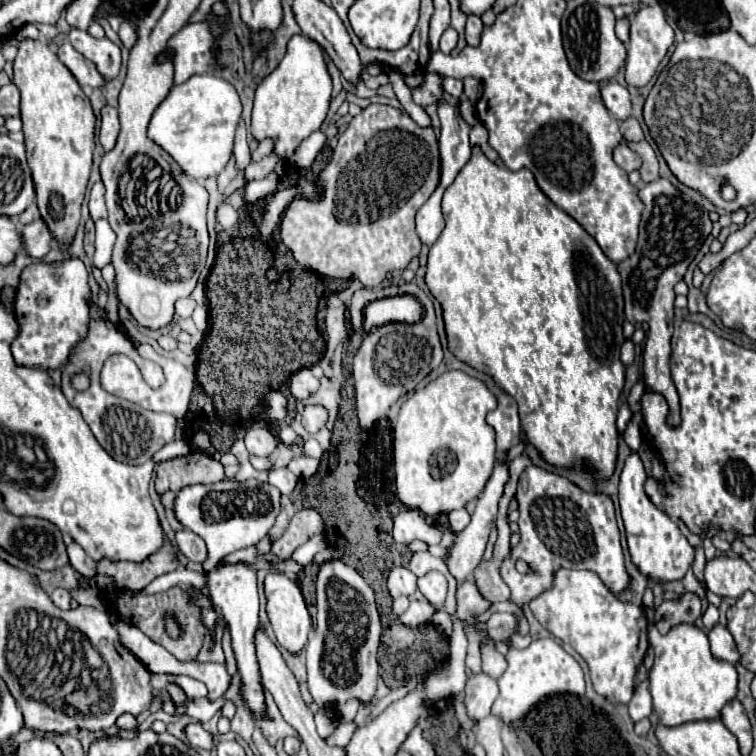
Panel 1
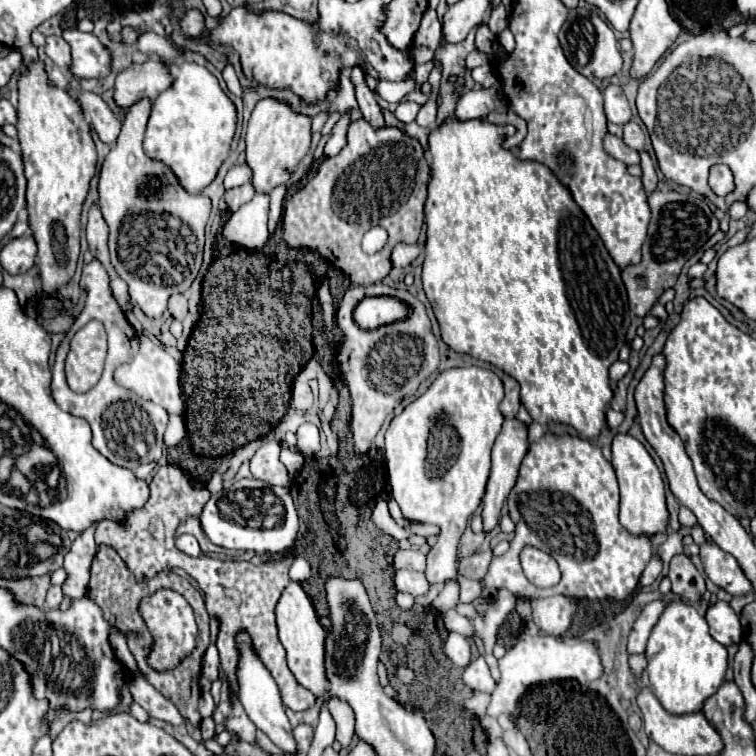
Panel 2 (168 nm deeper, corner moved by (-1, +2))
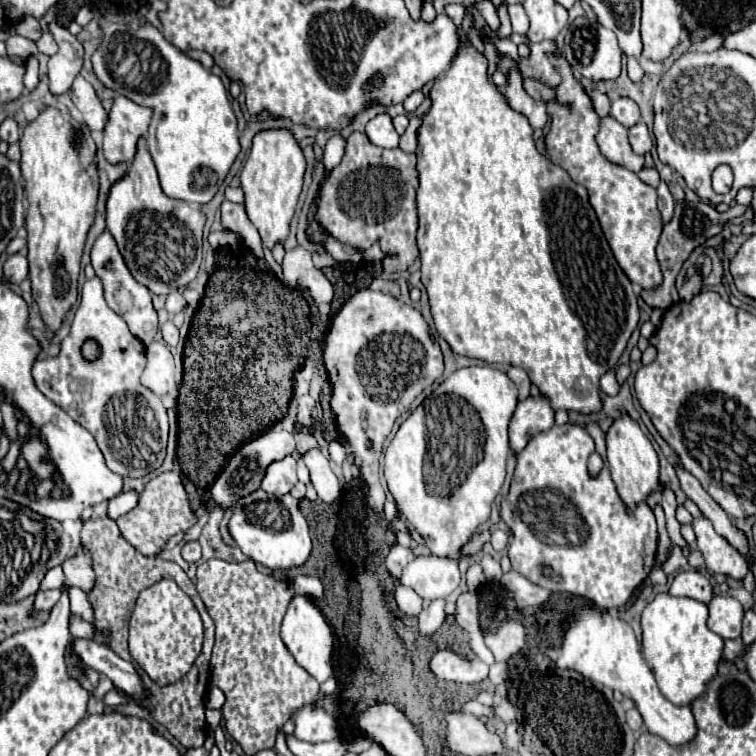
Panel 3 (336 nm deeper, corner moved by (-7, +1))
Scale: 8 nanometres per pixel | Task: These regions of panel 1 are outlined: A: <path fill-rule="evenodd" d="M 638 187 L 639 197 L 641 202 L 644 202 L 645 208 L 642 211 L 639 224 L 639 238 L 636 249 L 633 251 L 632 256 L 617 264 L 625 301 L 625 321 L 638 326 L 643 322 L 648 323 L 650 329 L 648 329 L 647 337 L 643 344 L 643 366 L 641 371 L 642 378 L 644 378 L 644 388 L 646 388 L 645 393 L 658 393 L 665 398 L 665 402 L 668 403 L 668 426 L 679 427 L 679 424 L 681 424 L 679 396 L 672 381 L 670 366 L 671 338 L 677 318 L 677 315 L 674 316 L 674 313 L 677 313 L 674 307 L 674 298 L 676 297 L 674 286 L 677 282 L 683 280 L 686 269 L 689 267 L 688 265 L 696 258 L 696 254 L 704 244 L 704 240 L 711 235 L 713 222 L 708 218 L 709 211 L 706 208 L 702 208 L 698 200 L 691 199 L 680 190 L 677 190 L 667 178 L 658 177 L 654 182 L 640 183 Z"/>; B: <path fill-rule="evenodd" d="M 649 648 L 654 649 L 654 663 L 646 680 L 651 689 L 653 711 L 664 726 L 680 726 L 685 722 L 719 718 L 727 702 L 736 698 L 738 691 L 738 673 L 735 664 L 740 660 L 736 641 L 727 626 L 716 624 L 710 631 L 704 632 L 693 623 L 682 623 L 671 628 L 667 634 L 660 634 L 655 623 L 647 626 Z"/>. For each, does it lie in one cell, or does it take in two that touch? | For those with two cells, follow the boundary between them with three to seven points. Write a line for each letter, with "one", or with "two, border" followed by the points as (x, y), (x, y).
A: one
B: two, border (706, 632), (711, 653), (715, 657), (729, 661), (734, 665)

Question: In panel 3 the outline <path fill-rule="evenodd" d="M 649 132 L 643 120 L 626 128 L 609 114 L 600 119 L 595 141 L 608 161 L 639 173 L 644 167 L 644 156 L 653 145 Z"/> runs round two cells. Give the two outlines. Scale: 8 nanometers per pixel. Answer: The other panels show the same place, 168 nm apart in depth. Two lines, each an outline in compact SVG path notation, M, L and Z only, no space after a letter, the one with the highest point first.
M610 114L600 119L595 141L601 154L611 163L626 167L635 173L643 169L644 156L634 153L628 140L628 128Z
M643 120L628 128L629 143L637 155L645 156L650 153L653 143L649 132L649 128Z

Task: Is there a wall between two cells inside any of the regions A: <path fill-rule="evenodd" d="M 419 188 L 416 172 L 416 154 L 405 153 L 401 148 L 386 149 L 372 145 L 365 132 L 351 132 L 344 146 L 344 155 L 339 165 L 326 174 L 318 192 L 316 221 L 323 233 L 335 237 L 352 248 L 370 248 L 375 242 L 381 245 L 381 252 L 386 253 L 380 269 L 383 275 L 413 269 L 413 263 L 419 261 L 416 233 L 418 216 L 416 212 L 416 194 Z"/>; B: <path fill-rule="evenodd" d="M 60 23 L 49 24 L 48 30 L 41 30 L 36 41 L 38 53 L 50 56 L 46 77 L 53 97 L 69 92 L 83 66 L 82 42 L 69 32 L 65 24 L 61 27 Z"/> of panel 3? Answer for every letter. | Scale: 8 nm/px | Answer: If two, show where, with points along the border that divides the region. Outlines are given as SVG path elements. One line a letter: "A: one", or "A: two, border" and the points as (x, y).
A: one
B: two, border (48, 30), (47, 32), (58, 47), (57, 51), (50, 56)

